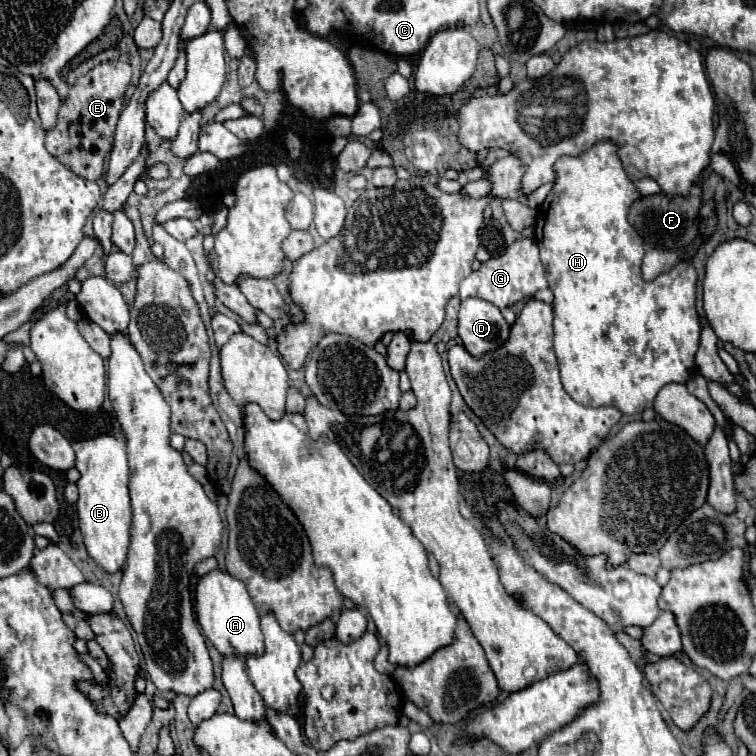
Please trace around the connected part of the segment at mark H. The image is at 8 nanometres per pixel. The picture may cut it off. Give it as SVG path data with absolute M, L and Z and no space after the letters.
M601 140L597 144L593 144L589 150L585 150L579 156L561 156L555 162L555 182L553 188L547 196L549 200L549 208L545 212L545 222L543 228L535 234L535 242L539 246L541 252L541 262L545 264L545 272L547 272L547 280L549 280L549 288L555 294L553 300L553 326L555 326L555 354L559 360L559 370L561 370L561 382L563 388L567 390L567 394L583 404L583 406L615 406L619 408L623 414L637 414L643 412L647 408L653 408L653 400L655 394L671 382L683 384L687 382L687 378L693 374L693 364L695 364L695 352L699 346L699 314L697 314L697 298L695 298L695 284L697 284L697 272L693 268L693 264L689 262L679 262L675 264L669 272L659 274L655 280L645 282L641 278L641 260L643 260L643 240L639 238L639 234L635 232L635 228L627 222L627 214L629 214L629 206L641 196L639 190L635 188L633 180L629 180L629 176L623 170L623 164L617 156L619 146L611 140Z

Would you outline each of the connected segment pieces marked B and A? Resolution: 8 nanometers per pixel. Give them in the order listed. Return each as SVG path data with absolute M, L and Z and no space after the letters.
M101 434L97 438L73 442L77 454L77 470L81 472L77 516L85 548L99 568L115 574L123 568L129 548L131 528L131 500L129 500L129 464L125 440Z
M213 570L197 582L195 602L197 602L195 604L197 622L203 634L211 640L211 644L219 650L221 656L237 656L243 660L247 656L263 654L265 646L259 626L259 612L251 602L249 592L241 580L233 578L227 572Z

